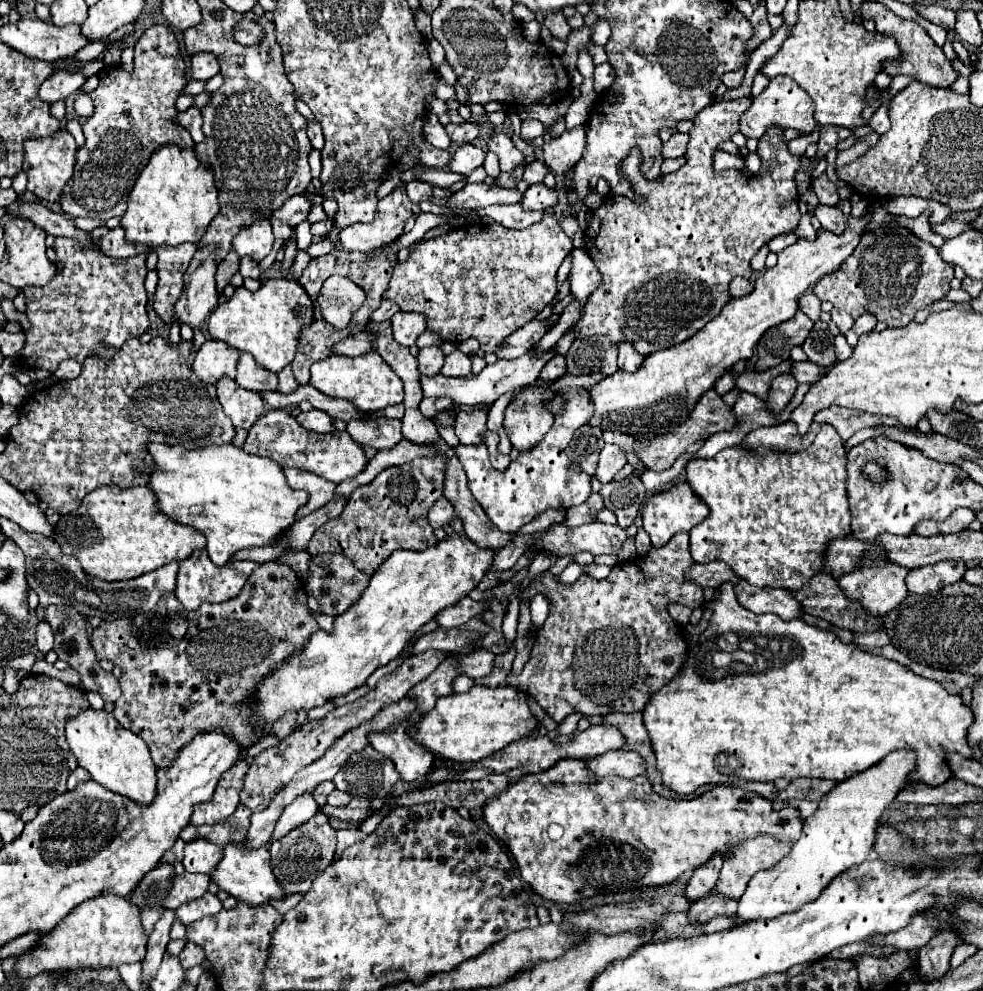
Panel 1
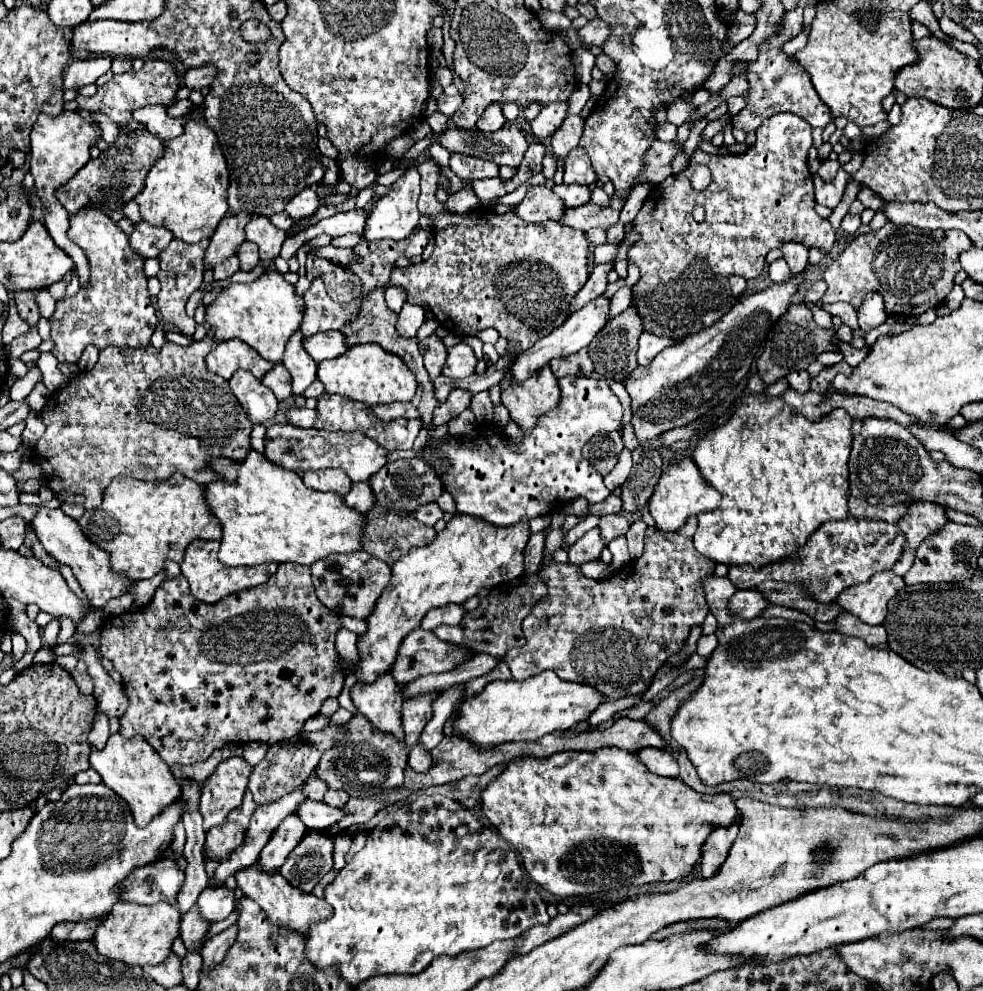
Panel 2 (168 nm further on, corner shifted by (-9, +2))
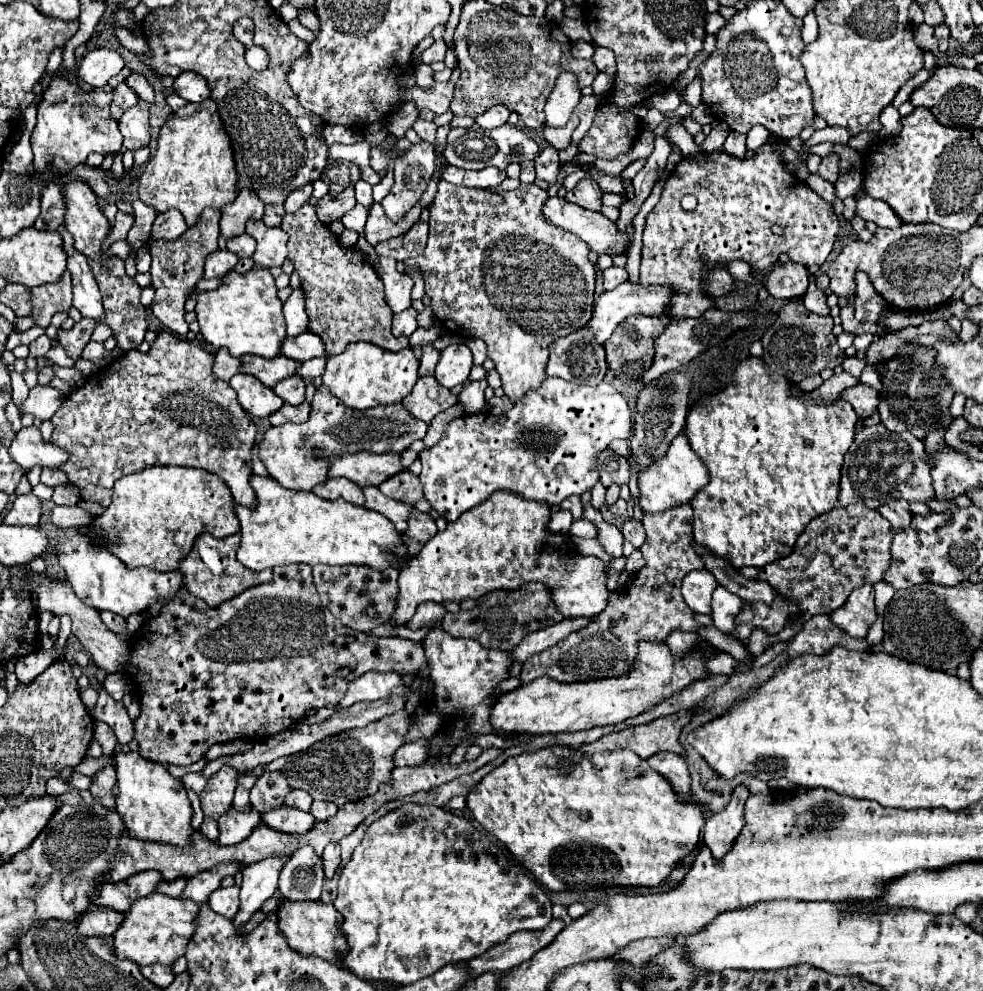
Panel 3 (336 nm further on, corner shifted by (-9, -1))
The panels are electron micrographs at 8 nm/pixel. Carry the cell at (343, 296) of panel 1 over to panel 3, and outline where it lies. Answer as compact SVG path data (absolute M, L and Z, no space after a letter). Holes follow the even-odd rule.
M306 204L302 212L286 214L280 226L290 236L288 258L294 262L306 294L306 312L310 316L308 330L324 340L328 356L342 354L346 346L354 342L368 342L390 352L410 348L410 338L392 336L392 312L384 300L380 276L356 248L338 244L336 236L318 220L310 204Z

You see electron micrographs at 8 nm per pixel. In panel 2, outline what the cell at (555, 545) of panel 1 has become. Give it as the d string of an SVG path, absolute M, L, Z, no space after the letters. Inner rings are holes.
M622 513L616 515L604 515L600 519L600 529L602 529L602 537L606 543L610 543L614 537L622 535L628 531L628 519Z

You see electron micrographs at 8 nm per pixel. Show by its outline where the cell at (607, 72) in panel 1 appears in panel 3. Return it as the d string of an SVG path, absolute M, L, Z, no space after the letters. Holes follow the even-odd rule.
M596 48L594 50L594 56L592 56L596 68L600 72L606 72L606 74L616 74L616 62L614 62L614 52L610 52L608 48Z

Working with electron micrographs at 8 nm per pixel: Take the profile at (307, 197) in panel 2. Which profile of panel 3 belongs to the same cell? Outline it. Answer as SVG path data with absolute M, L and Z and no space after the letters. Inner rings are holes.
M306 184L306 188L298 188L298 192L292 192L286 202L284 202L284 210L286 212L298 212L312 196L312 186Z

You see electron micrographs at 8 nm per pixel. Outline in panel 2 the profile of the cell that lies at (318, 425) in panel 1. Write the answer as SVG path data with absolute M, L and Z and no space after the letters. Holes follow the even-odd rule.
M290 407L288 413L286 413L286 419L288 419L290 425L308 429L310 425L314 425L316 411L314 409L308 409L308 407Z

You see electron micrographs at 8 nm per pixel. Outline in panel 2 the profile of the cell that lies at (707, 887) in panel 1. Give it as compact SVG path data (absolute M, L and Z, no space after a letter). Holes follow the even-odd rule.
M736 821L736 825L730 825L726 829L714 829L714 833L710 833L706 845L702 847L702 877L712 877L720 869L738 835L738 827L740 823Z

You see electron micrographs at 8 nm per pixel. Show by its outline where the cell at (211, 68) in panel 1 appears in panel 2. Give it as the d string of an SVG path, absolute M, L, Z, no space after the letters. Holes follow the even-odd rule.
M204 65L204 67L196 67L196 69L188 69L184 75L182 75L182 81L184 81L184 87L188 89L202 89L202 87L208 87L214 79L214 73L216 69L210 67L210 65Z

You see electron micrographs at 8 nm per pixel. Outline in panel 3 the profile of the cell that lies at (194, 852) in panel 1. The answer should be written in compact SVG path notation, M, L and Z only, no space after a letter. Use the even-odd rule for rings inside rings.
M230 808L230 812L226 812L218 822L220 822L218 844L234 846L240 840L246 840L246 836L250 836L250 832L260 824L260 812L256 810L238 812Z

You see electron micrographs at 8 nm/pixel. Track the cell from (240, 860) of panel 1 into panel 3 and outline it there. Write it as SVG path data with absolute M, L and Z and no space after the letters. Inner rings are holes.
M282 900L276 910L278 916L278 928L286 936L290 948L296 952L308 954L308 956L318 956L324 960L330 960L332 964L338 964L338 960L346 954L346 940L342 936L340 922L342 914L332 906L324 902L292 902L292 900Z

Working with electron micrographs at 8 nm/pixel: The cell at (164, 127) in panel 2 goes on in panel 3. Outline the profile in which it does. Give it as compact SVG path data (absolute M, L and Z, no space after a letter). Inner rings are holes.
M144 100L138 102L138 106L130 108L120 120L118 120L120 132L124 136L124 146L128 150L138 150L150 142L150 130L148 130L148 104Z

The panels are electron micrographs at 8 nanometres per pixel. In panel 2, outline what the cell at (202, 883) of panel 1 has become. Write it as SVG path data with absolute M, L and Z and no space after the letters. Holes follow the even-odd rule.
M166 857L158 863L134 869L134 873L130 873L130 877L118 885L118 891L122 893L122 901L138 905L154 905L158 901L174 903L182 883L184 871L178 869L174 859Z

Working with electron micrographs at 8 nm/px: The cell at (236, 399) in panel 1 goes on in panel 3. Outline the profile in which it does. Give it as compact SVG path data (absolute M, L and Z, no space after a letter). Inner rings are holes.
M236 374L230 380L230 386L236 390L242 408L246 408L246 412L250 412L256 418L266 418L280 410L284 404L272 388L264 386L262 382L258 382L258 378L250 374Z

